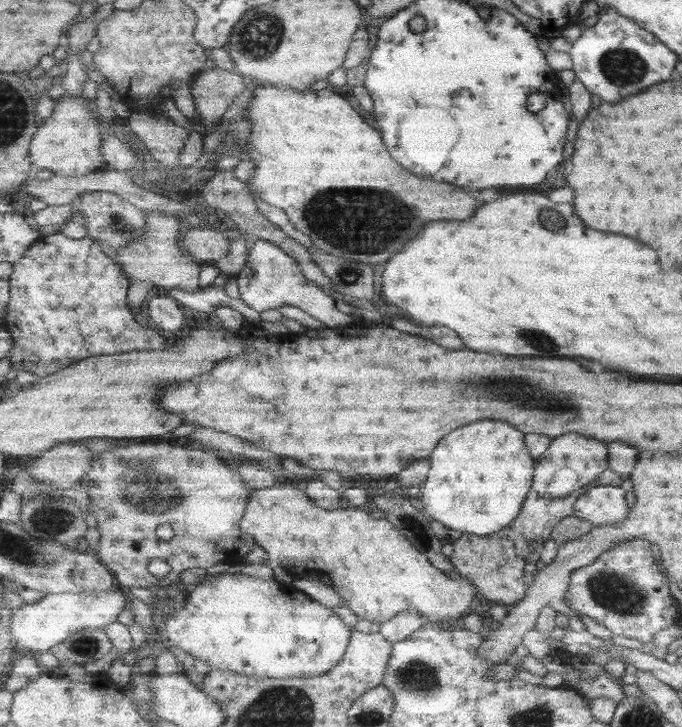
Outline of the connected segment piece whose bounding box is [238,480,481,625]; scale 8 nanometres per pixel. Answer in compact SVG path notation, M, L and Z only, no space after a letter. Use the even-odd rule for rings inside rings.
M283 480L272 488L254 490L242 523L244 532L254 536L258 545L270 554L266 564L245 564L239 567L239 572L262 578L274 579L274 572L280 566L289 570L293 576L301 575L317 578L330 586L346 600L346 607L351 609L359 619L374 623L385 623L408 610L416 610L424 616L427 624L445 624L450 620L461 620L467 615L474 604L474 598L481 597L474 580L451 576L430 560L430 557L420 551L409 536L406 536L392 521L385 518L374 518L370 512L348 506L347 508L327 509L318 506L308 492L301 490L295 483L285 484Z

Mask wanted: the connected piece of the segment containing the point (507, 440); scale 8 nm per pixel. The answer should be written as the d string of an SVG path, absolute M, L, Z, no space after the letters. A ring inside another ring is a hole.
M482 420L466 428L458 428L442 440L430 458L431 471L422 488L420 498L425 511L454 530L468 535L474 533L486 537L509 527L522 514L522 507L534 488L537 462L529 450L527 434L510 421Z

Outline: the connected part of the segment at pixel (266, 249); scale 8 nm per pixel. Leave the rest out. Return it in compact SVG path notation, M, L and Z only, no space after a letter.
M257 238L253 248L250 251L248 263L238 276L240 293L244 302L247 302L248 306L258 310L258 312L264 312L264 310L270 310L270 308L279 309L282 306L292 305L301 308L314 318L322 323L325 323L328 328L339 329L352 324L354 317L353 314L344 314L337 306L337 300L330 295L314 281L311 281L304 274L301 264L298 263L290 254L287 254L280 246L273 244L272 242Z

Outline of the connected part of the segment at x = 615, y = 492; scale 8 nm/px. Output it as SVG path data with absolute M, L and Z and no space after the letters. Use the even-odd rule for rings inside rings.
M597 485L590 487L574 501L573 516L590 522L593 527L626 520L630 508L620 486Z

